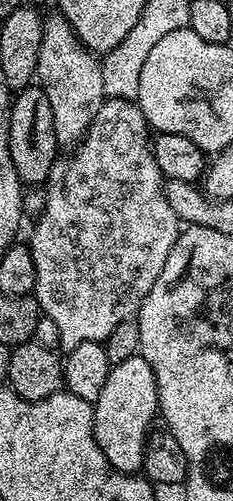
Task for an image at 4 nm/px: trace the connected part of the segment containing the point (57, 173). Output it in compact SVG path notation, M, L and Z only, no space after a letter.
M103 99L86 136L69 154L59 155L44 185L46 205L28 239L36 266L33 297L42 315L56 322L60 345L69 350L80 342L105 342L120 322L137 317L152 282L160 278L180 231L180 221L165 197L165 183L154 157L152 132L134 100Z

